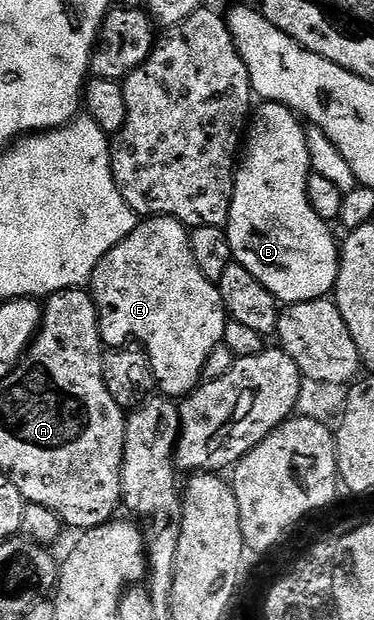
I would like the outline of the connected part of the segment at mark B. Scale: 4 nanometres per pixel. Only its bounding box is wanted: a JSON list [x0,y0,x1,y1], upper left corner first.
[227,103,339,305]

